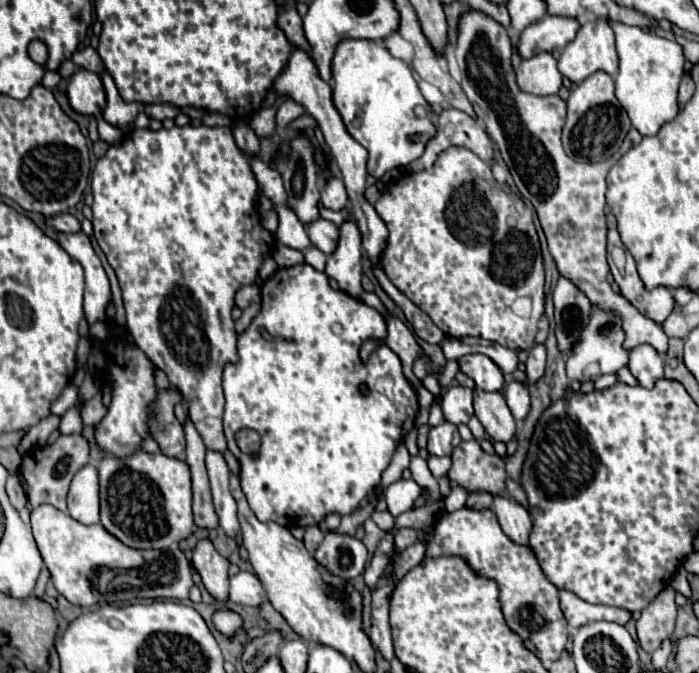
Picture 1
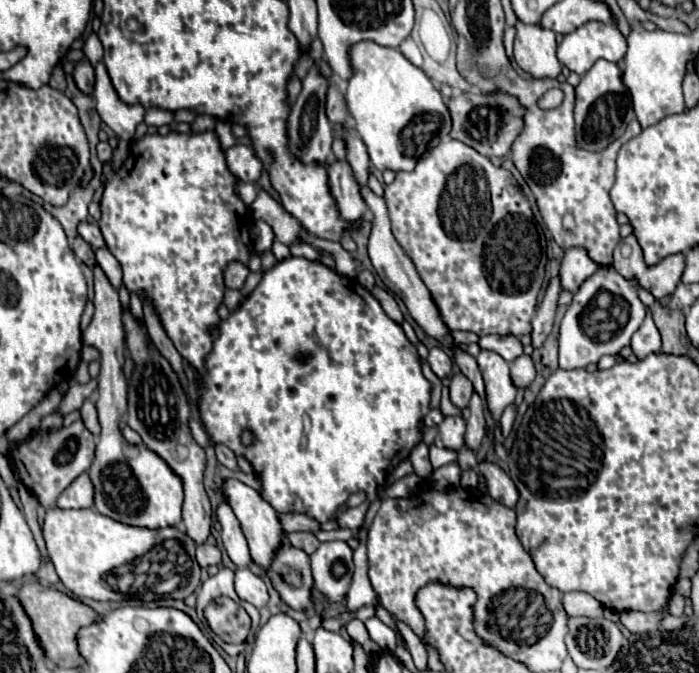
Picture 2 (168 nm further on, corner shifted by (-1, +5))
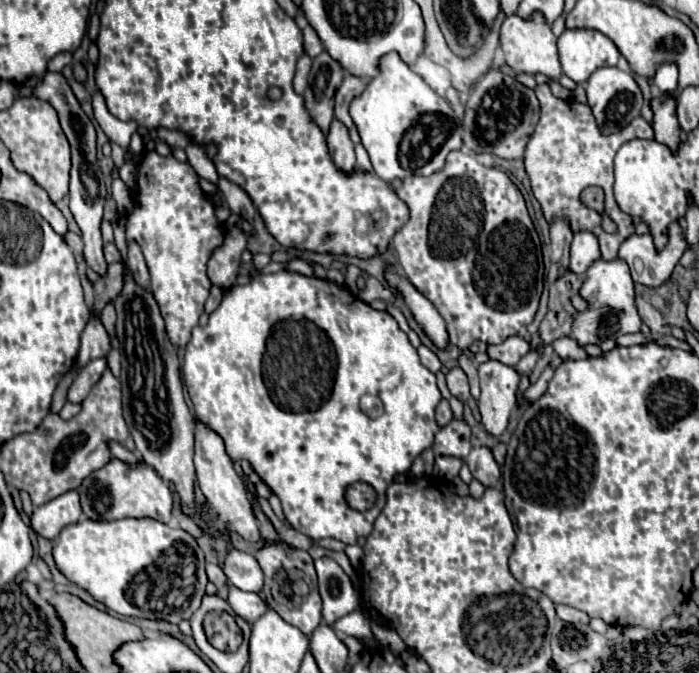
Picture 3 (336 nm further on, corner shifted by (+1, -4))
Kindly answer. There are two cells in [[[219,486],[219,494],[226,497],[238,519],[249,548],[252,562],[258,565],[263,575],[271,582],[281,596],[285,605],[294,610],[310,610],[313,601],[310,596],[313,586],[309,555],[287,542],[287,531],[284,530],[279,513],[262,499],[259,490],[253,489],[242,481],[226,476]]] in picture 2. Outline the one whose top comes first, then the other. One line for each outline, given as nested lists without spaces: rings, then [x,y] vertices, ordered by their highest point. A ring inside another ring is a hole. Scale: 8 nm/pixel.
[[[226,476],[222,480],[223,483],[219,486],[218,492],[221,496],[226,497],[236,514],[246,538],[252,562],[258,565],[262,569],[263,575],[266,576],[272,561],[275,561],[276,553],[279,553],[279,549],[283,548],[287,542],[287,531],[284,530],[284,526],[280,522],[281,517],[272,508],[272,505],[262,499],[259,490],[255,490],[231,476]]]
[[[289,542],[276,553],[275,561],[265,576],[281,596],[285,605],[294,610],[310,610],[313,601],[310,596],[313,586],[309,555]]]

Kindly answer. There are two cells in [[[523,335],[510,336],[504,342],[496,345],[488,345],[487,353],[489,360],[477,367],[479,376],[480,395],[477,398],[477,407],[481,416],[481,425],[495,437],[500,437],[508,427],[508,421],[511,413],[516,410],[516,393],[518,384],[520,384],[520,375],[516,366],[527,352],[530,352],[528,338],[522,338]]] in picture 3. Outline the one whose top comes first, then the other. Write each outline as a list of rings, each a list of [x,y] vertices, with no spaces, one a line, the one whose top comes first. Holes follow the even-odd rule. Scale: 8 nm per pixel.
[[[523,335],[510,336],[504,342],[496,345],[488,345],[487,353],[491,360],[498,360],[507,366],[516,367],[520,359],[527,352],[530,352],[528,338],[522,338]]]
[[[498,360],[479,364],[480,395],[477,407],[481,416],[481,425],[495,437],[500,437],[508,427],[511,413],[516,410],[516,393],[520,384],[520,375],[516,367],[507,366]]]

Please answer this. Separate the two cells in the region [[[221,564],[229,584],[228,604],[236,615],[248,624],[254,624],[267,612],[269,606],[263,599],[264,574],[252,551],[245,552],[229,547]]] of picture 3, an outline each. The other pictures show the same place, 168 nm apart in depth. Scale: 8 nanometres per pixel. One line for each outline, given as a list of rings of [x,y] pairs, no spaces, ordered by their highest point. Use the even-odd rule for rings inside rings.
[[[229,546],[227,550],[230,554],[226,554],[226,558],[221,558],[227,583],[246,593],[262,594],[265,577],[252,551],[240,551]]]
[[[229,585],[227,601],[236,615],[244,618],[248,624],[254,624],[269,608],[262,594],[246,593],[234,585]]]

